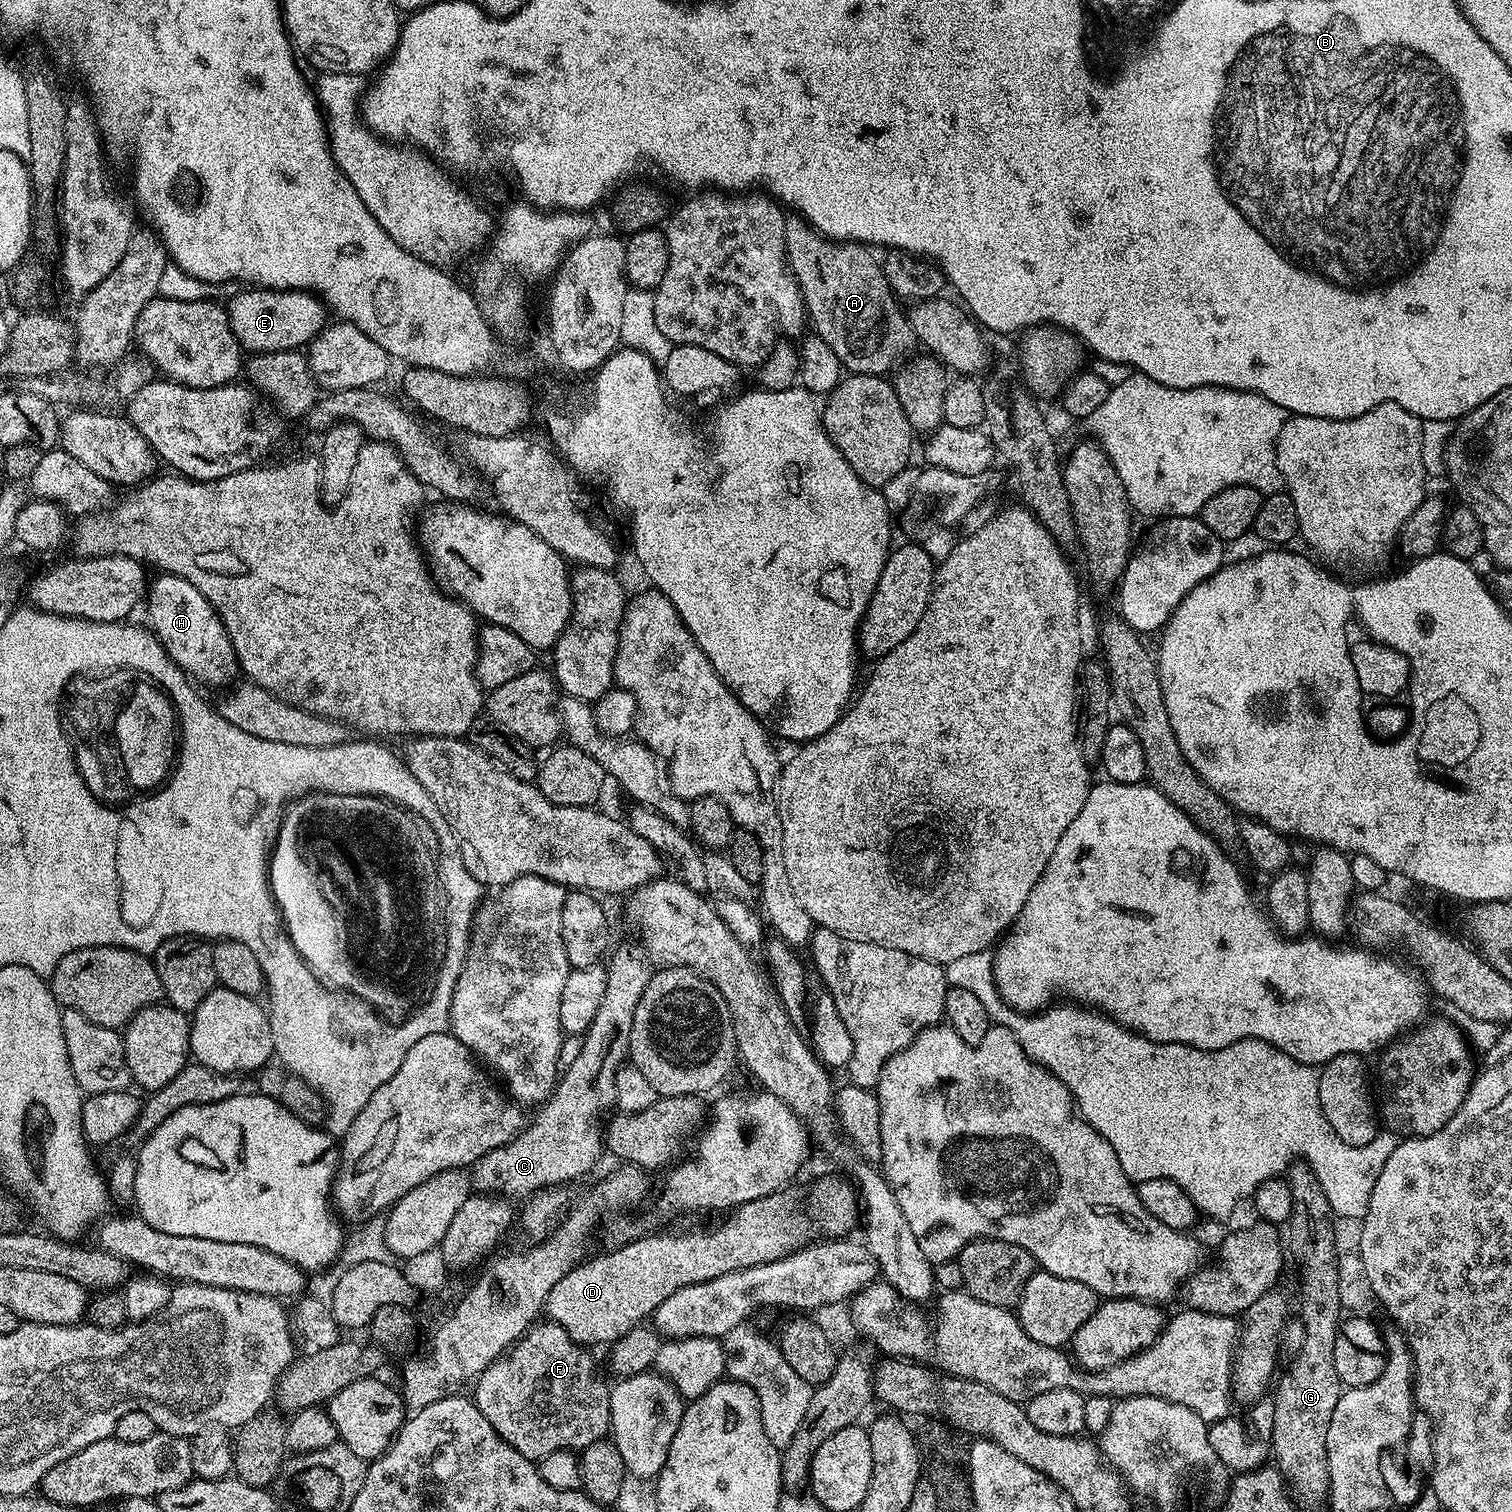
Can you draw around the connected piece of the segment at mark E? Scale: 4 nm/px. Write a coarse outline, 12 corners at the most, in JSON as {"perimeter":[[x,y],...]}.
{"perimeter":[[249,287],[227,301],[248,354],[300,350],[329,323],[307,290]]}

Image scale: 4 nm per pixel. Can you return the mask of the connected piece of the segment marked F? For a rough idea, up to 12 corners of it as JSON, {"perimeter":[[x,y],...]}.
{"perimeter":[[537,1322],[474,1381],[533,1462],[609,1435],[587,1347]]}

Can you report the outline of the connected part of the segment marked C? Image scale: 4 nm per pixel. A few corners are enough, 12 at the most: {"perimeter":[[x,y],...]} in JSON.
{"perimeter":[[611,953],[606,998],[552,1095],[476,1161],[480,1194],[568,1186],[604,1148],[653,969]]}

